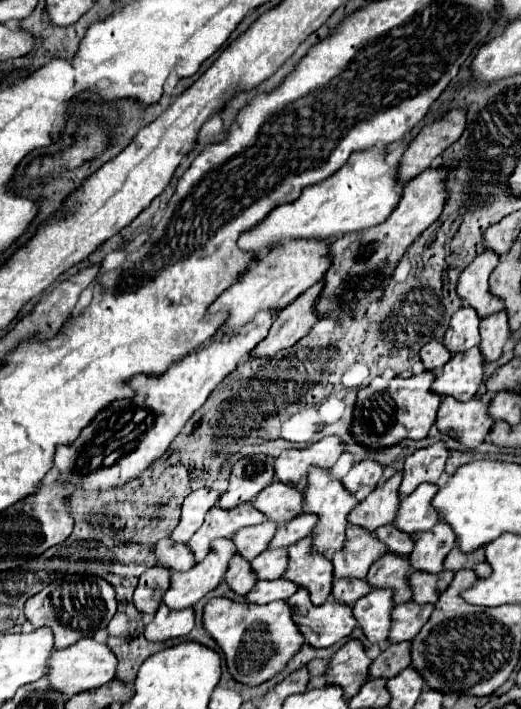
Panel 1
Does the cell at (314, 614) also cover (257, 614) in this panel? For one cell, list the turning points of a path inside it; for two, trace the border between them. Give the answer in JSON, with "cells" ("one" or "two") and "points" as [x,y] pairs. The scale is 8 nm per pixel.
{"cells":"two","points":[[288,600],[288,603],[291,603],[291,606],[294,610],[293,618],[295,619],[296,625],[298,625],[300,631],[304,634],[305,644]]}

